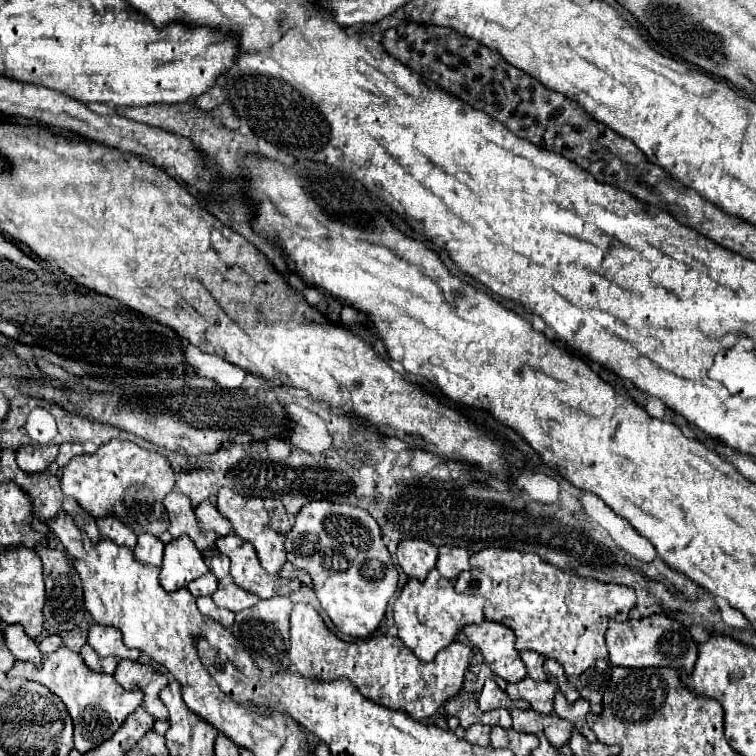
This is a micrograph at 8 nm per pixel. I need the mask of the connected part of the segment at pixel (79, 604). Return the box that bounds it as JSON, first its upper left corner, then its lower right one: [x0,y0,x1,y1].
[38,547,86,633]

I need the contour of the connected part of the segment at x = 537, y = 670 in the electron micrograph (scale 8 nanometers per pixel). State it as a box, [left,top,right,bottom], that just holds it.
[520,651,546,681]

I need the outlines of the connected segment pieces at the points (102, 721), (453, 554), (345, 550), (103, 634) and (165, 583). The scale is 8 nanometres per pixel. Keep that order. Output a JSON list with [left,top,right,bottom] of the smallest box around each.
[[8,647,144,753],[436,547,470,579],[286,503,398,639],[88,627,140,659],[160,535,210,591]]

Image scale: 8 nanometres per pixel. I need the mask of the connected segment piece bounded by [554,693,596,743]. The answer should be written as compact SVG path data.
M556 693L554 699L554 713L562 719L568 719L590 743L596 741L596 735L592 733L592 729L586 723L586 713L590 711L590 705L586 699L578 699L576 703L568 703L566 697L562 693Z

